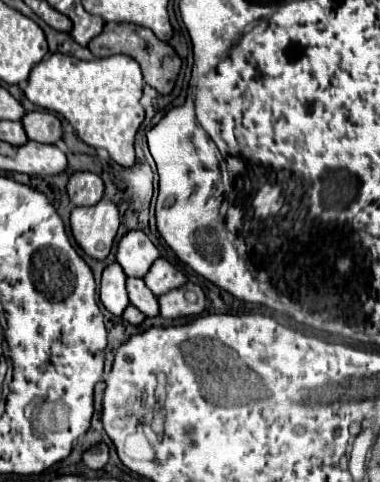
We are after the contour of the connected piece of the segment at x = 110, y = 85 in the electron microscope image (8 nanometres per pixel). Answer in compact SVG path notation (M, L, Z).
M49 55L31 69L25 97L37 107L63 115L83 143L95 149L103 147L115 163L133 167L133 141L145 119L145 111L139 103L141 91L143 75L139 63L129 55L111 55L93 61L73 59L69 55Z

